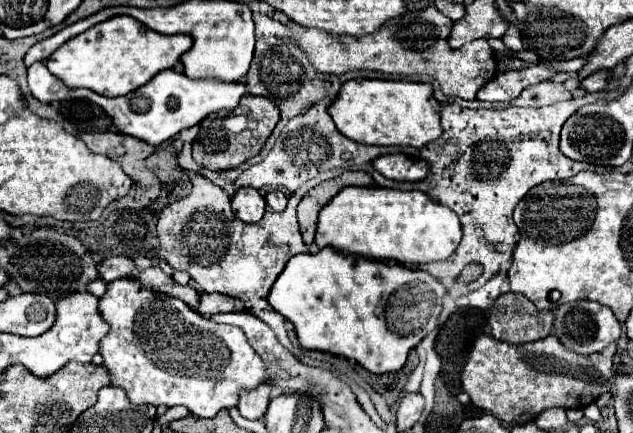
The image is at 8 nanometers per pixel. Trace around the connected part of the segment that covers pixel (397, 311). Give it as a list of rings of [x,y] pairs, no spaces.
[[[330,247],[320,249],[316,255],[302,253],[294,255],[276,283],[270,289],[268,303],[294,323],[298,341],[304,349],[324,351],[332,355],[340,355],[346,359],[354,359],[370,373],[382,375],[402,369],[406,363],[408,351],[414,349],[426,333],[436,327],[436,317],[442,311],[442,297],[446,289],[438,279],[428,275],[426,271],[414,271],[402,265],[374,261],[356,255],[342,255]]]

